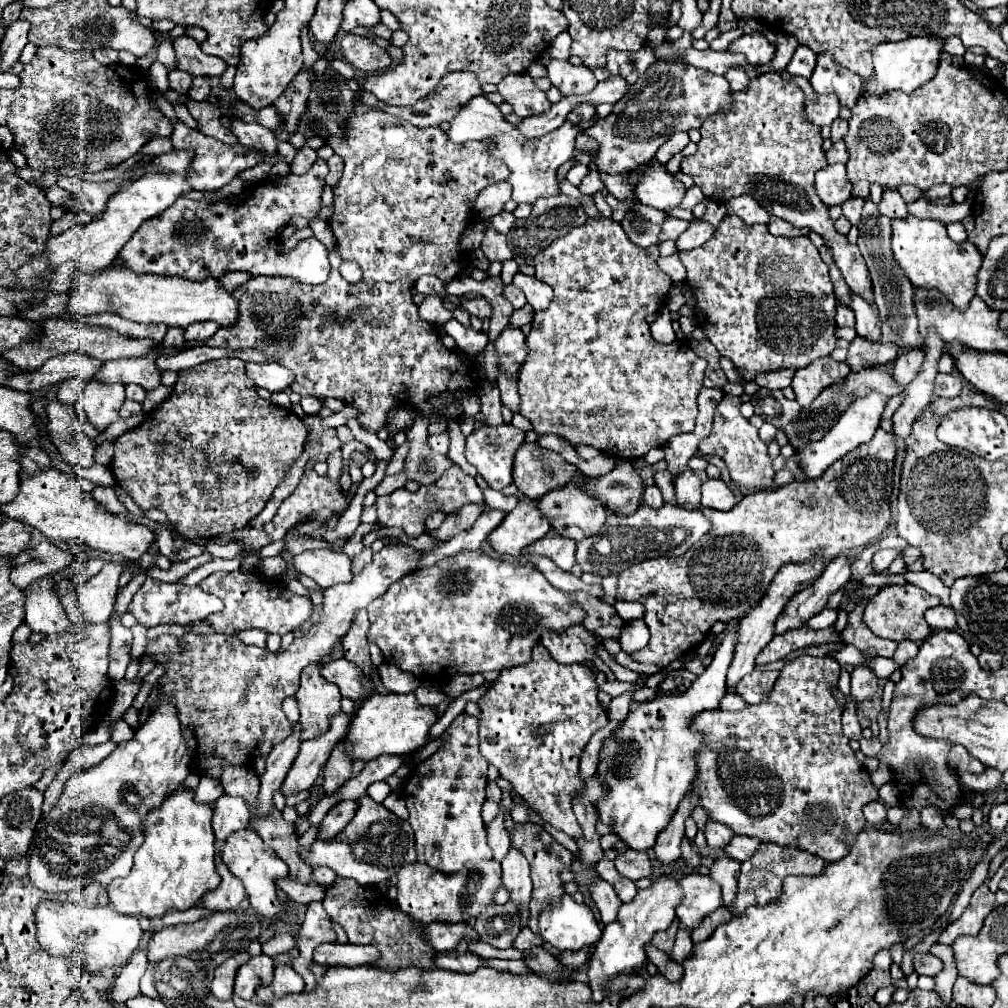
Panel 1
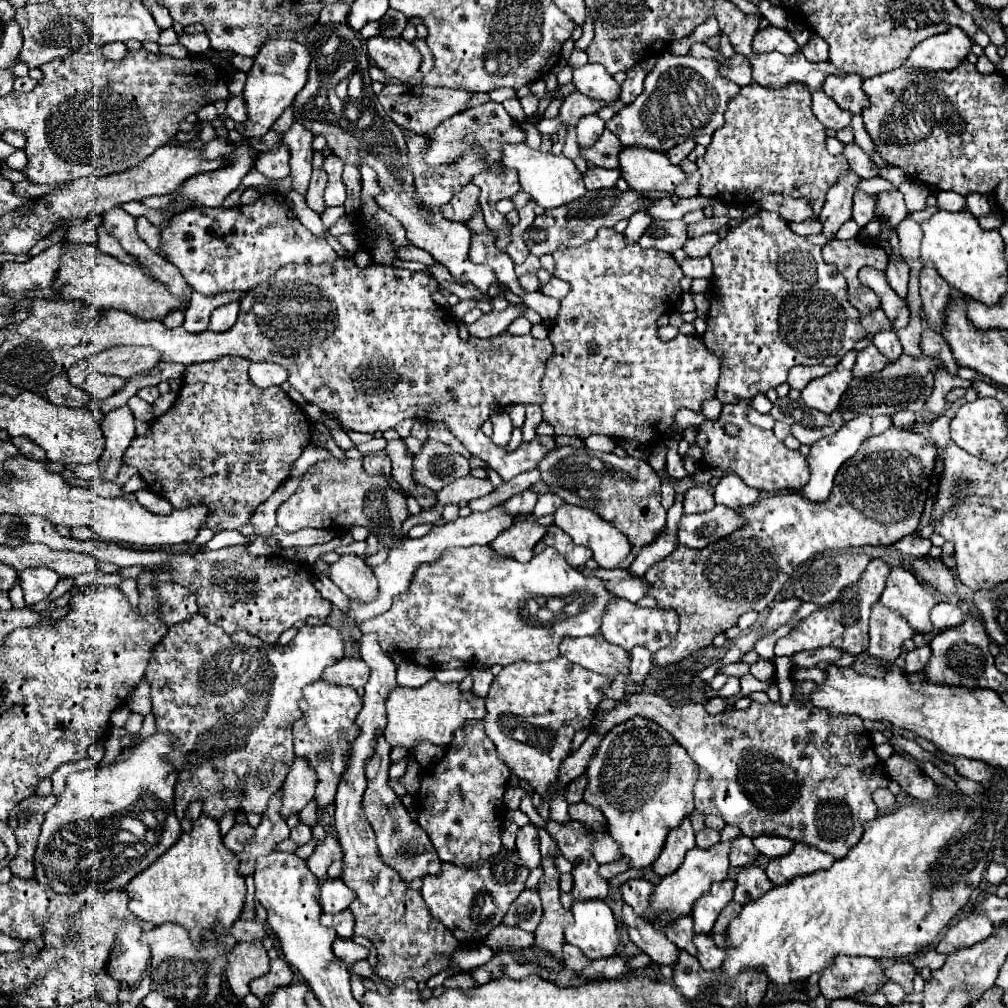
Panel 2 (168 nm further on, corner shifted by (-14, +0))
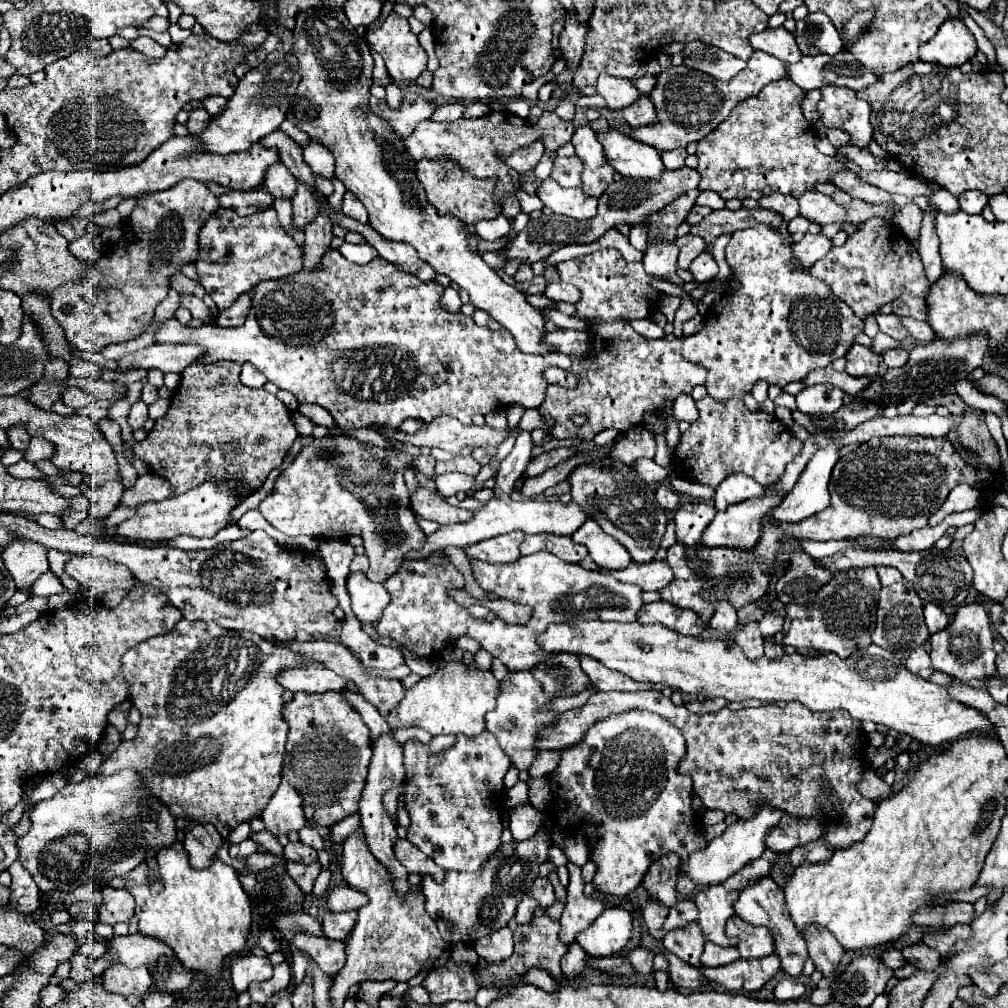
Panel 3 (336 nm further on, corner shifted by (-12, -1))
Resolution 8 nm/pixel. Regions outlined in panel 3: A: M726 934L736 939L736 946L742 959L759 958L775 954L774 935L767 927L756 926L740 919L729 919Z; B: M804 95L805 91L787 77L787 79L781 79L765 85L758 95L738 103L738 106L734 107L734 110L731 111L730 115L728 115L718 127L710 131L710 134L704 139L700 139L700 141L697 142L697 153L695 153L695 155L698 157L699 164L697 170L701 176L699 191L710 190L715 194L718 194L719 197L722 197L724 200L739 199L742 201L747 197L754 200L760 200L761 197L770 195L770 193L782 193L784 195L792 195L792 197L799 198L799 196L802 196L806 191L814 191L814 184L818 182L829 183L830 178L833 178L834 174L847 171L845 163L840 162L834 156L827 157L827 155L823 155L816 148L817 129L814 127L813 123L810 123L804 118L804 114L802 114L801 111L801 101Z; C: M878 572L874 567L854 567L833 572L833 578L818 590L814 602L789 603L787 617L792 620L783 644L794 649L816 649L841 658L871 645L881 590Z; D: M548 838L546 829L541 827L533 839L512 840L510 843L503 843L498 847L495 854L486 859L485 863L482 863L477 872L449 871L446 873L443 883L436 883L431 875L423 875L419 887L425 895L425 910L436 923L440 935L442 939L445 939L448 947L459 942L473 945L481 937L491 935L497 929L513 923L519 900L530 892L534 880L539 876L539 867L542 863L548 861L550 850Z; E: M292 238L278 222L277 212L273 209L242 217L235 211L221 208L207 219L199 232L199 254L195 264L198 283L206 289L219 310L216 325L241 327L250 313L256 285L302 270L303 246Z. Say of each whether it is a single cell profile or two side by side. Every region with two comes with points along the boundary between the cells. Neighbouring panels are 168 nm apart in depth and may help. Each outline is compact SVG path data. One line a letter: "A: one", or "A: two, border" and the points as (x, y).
A: one
B: one
C: one
D: one
E: two, border (252, 292), (247, 291), (243, 293), (230, 306), (219, 312)

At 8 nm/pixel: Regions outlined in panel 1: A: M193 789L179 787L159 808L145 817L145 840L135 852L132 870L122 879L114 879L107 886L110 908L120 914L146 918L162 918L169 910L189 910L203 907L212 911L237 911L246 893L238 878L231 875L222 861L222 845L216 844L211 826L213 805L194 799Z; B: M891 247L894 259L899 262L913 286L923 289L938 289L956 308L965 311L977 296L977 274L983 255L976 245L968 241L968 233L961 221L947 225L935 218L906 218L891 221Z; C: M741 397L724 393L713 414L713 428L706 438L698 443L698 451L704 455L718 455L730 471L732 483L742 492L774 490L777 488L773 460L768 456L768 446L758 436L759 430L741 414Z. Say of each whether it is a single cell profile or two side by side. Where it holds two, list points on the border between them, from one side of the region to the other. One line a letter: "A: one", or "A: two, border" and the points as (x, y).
A: two, border (216, 845), (214, 866), (220, 880), (213, 889), (202, 897), (197, 905)
B: two, border (947, 225), (946, 232), (949, 237), (957, 242), (966, 239)
C: one

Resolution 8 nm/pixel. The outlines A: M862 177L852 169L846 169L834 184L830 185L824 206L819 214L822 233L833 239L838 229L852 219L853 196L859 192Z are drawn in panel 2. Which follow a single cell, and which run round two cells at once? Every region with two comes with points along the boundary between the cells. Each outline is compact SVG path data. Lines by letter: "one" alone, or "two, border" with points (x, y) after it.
A: one

